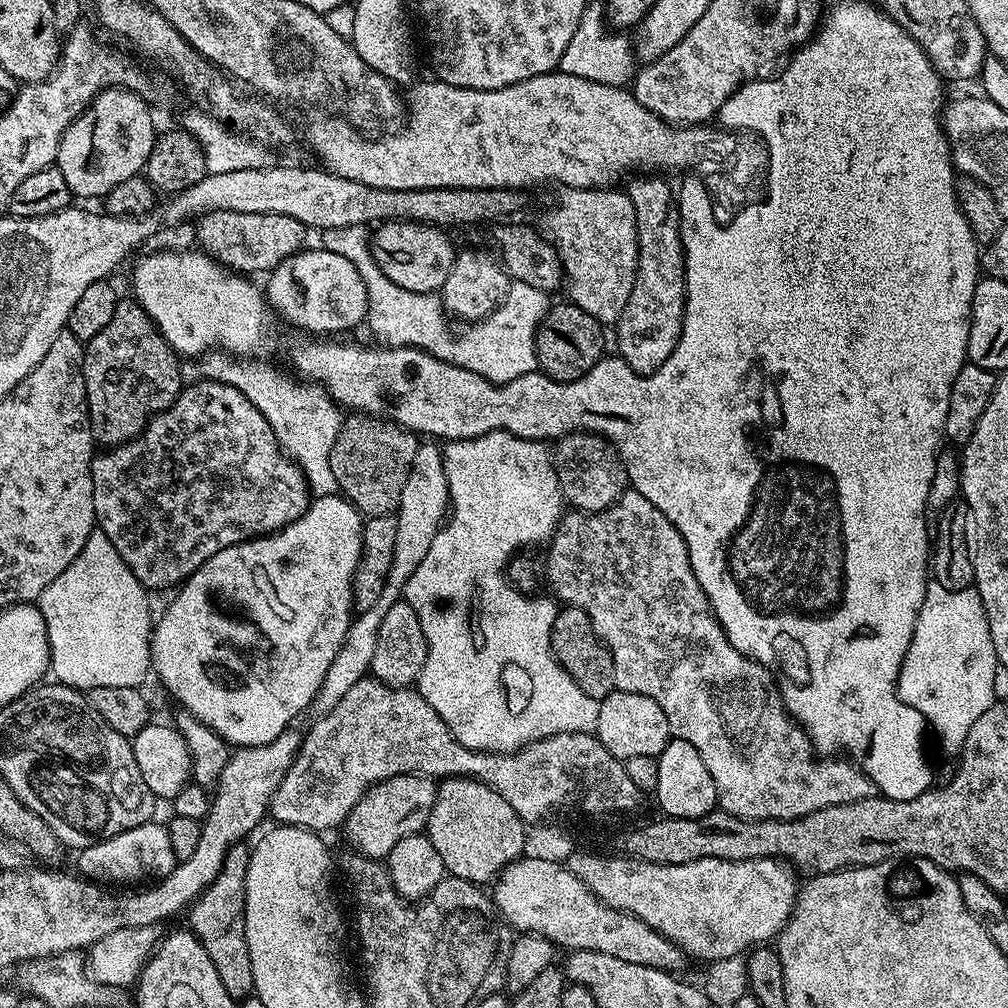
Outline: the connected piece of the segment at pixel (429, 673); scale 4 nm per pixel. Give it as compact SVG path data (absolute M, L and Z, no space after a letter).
M491 432L490 434L479 436L473 440L453 440L445 443L442 451L444 454L444 469L446 470L446 478L448 479L448 498L451 508L450 519L447 523L445 523L444 527L441 528L438 535L434 538L434 542L430 542L430 550L426 553L426 558L422 558L422 562L418 564L418 570L414 572L410 578L410 582L406 582L403 595L403 599L407 600L410 606L414 606L414 614L418 614L418 622L422 622L422 634L428 640L428 657L422 666L418 681L418 691L420 696L422 698L426 698L426 702L430 702L430 706L434 706L434 710L438 710L438 714L442 718L442 722L446 722L446 726L454 734L454 738L458 742L462 742L462 746L466 746L475 752L519 752L520 749L525 748L527 744L533 744L539 740L545 740L554 734L562 734L563 732L595 733L596 723L598 722L600 701L590 698L590 694L586 694L574 682L574 678L570 678L570 674L566 674L566 670L556 660L556 655L553 654L552 647L550 646L550 630L554 626L554 618L556 617L556 613L558 611L557 601L548 594L545 594L545 596L528 596L532 594L525 594L521 591L521 589L513 586L510 583L509 577L506 575L506 569L509 567L510 561L517 555L517 553L519 553L516 551L518 551L519 548L528 548L531 544L541 544L541 546L547 545L552 539L553 532L556 531L557 524L559 524L562 519L562 511L560 512L560 504L562 505L562 493L560 490L560 483L558 482L558 474L556 473L553 449L549 447L547 443L538 440L523 440L522 438L518 438L509 432Z

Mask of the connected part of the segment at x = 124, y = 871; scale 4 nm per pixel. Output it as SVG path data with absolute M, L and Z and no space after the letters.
M148 823L135 824L117 836L100 840L89 848L79 849L77 856L80 857L76 860L80 867L79 875L93 882L111 882L116 886L140 886L145 882L159 882L169 876L178 863L174 846L170 846L170 834L163 823Z

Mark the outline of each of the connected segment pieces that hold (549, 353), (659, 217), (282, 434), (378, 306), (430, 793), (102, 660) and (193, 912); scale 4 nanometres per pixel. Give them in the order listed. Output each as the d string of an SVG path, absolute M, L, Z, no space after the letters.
M563 302L549 307L544 321L536 332L536 354L539 371L557 382L577 380L589 372L605 355L605 329L586 310L577 304Z
M640 174L637 180L626 185L630 202L636 211L636 238L638 255L636 258L636 281L630 290L630 302L622 310L614 325L616 348L621 360L624 360L640 376L649 376L678 346L680 331L684 325L684 244L680 241L680 214L674 203L674 188L663 180L660 174Z
M208 354L197 364L200 364L196 368L197 377L234 385L272 423L281 449L303 470L309 489L317 497L337 495L330 460L340 433L342 415L336 401L323 387L295 384L290 377L271 368L268 362L237 362L228 354Z
M365 225L344 226L342 228L328 229L321 233L321 245L331 253L341 254L349 259L361 275L363 285L367 290L368 315L367 327L385 338L388 344L422 344L425 351L433 352L433 355L446 359L453 364L472 370L472 364L468 364L468 344L472 344L472 332L480 332L484 328L481 320L473 321L461 332L455 334L454 339L449 338L446 324L446 313L443 301L435 293L416 293L406 288L400 288L384 274L371 250L371 233Z
M417 775L395 776L381 784L373 784L344 819L342 832L348 835L359 855L383 861L402 838L419 836L427 829L430 812L436 805L437 791L437 785L429 777Z
M94 530L86 538L86 546L74 558L70 566L46 590L38 601L42 618L46 622L50 672L59 683L87 690L106 686L107 688L140 688L143 680L150 676L150 637L154 627L154 612L148 605L149 589L134 578L130 566L114 550L114 542L106 534Z
M247 843L233 844L228 849L226 858L218 870L218 874L208 884L207 888L192 901L187 909L186 917L190 930L202 942L206 954L210 954L210 962L214 962L214 970L218 970L218 978L222 978L222 986L226 986L226 994L230 994L242 1002L254 992L254 966L250 966L250 950L246 946L246 870L250 848Z

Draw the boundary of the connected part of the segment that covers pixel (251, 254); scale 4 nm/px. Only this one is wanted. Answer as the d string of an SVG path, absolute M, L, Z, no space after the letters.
M216 210L205 212L197 224L197 245L225 267L248 276L271 273L286 258L305 247L308 234L307 227L296 218L276 213Z

